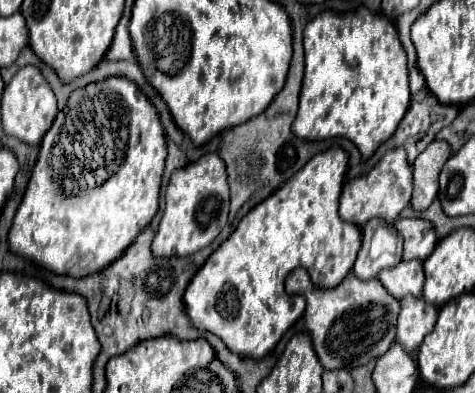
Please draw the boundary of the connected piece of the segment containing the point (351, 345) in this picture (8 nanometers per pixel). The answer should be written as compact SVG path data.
M294 269L286 279L286 293L304 293L304 323L324 369L352 369L366 365L384 355L394 343L400 301L388 295L378 279L360 281L350 273L336 289L318 289L310 283L306 269Z

